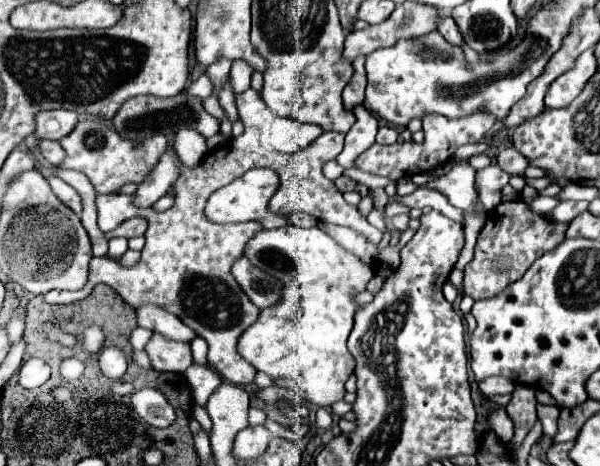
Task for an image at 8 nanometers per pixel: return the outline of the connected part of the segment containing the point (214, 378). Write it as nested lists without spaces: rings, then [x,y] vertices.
[[[196,361],[186,369],[184,377],[192,389],[194,403],[198,405],[206,405],[208,397],[220,387],[222,382],[219,375],[209,365],[196,363]]]

